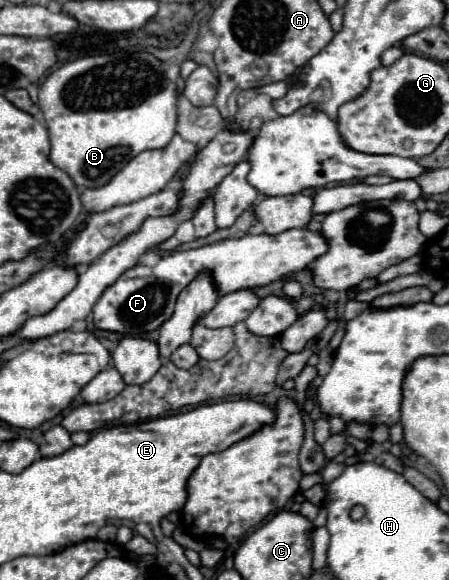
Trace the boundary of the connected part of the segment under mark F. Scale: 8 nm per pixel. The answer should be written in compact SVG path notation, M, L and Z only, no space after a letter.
M290 229L278 235L244 235L216 241L200 249L176 251L168 257L162 257L158 265L144 267L136 265L120 275L120 279L110 285L94 307L94 327L122 333L122 335L142 335L158 329L174 313L176 299L180 291L192 283L200 273L210 271L214 287L220 295L234 293L240 289L252 289L268 285L272 281L284 279L286 275L306 269L316 257L328 249L320 233L308 229Z

